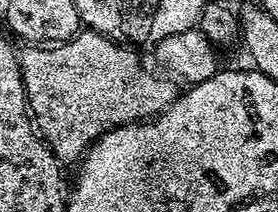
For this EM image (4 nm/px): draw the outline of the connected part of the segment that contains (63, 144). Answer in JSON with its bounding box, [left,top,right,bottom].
[18,30,177,162]

